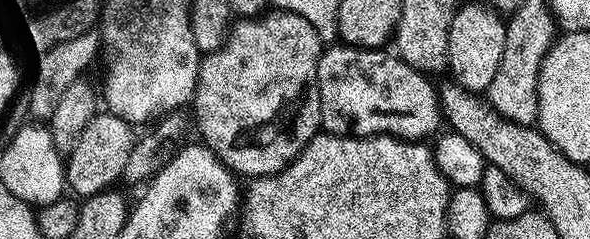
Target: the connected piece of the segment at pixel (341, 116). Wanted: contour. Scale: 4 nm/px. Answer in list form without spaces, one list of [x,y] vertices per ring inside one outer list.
[[[328,46],[317,65],[324,132],[333,135],[394,135],[423,141],[441,127],[441,108],[436,88],[426,74],[409,66],[387,49]]]

